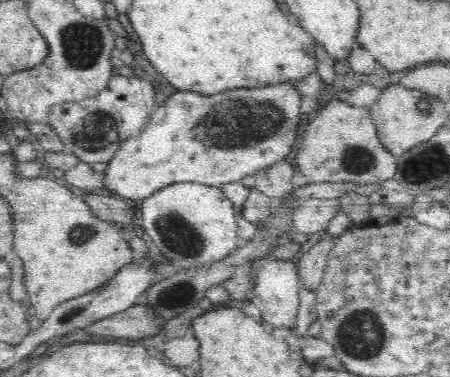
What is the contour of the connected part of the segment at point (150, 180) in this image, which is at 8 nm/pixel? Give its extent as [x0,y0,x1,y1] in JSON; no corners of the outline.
[104,82,304,200]

